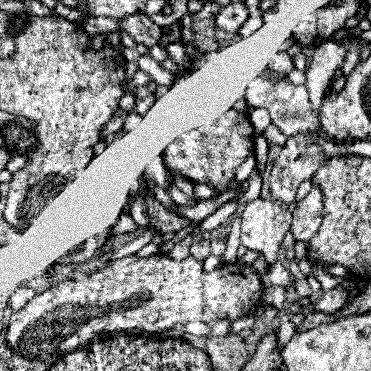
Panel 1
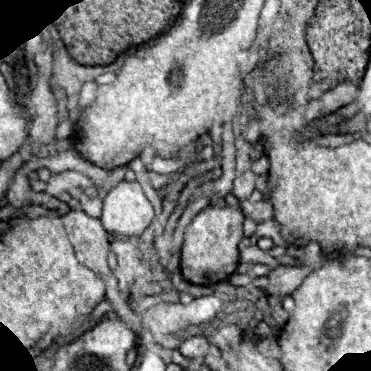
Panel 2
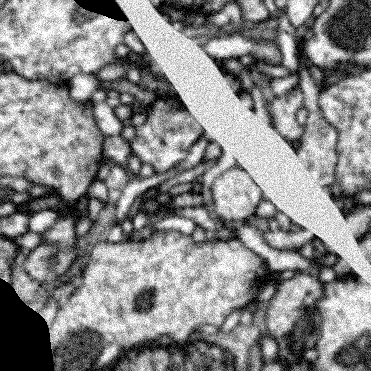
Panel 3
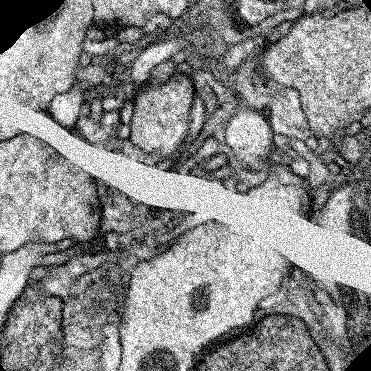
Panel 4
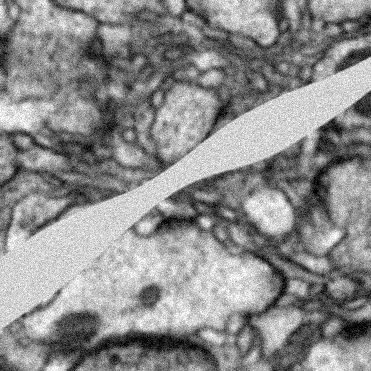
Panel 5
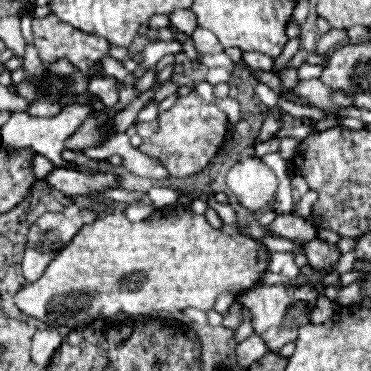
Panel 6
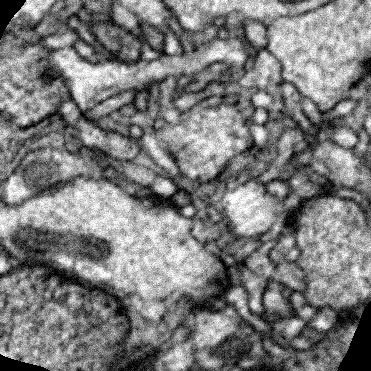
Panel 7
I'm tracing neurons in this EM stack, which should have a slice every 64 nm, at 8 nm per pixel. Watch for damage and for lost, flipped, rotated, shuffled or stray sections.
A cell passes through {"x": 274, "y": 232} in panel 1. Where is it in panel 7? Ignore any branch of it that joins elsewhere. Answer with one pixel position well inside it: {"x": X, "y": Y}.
{"x": 252, "y": 210}

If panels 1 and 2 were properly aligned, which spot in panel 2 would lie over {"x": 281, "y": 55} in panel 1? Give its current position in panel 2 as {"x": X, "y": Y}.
{"x": 195, "y": 351}

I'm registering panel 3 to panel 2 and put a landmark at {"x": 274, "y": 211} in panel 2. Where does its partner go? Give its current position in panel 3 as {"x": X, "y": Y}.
{"x": 101, "y": 141}

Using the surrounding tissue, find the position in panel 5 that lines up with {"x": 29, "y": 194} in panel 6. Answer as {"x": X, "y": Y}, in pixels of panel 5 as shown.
{"x": 16, "y": 173}

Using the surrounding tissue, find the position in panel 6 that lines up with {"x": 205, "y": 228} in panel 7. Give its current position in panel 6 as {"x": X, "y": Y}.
{"x": 222, "y": 215}

